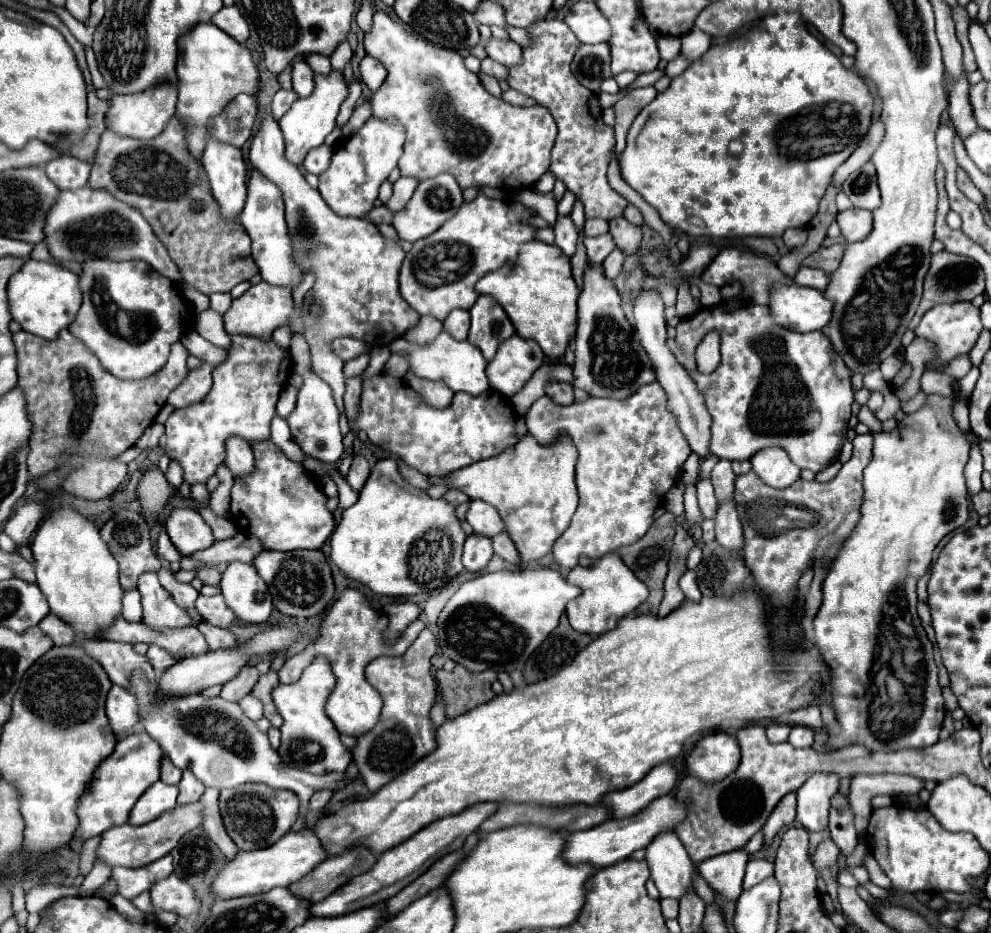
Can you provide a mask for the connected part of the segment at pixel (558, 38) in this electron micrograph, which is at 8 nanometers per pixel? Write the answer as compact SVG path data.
M552 18L534 22L526 28L526 32L530 36L530 46L524 48L520 66L508 70L508 84L510 88L546 106L558 124L558 138L552 148L550 172L556 180L562 180L566 190L570 190L584 204L586 218L604 218L606 222L620 218L630 202L612 190L606 178L610 164L608 154L614 148L614 130L602 122L598 94L580 86L570 70L570 62L580 46L580 40L564 22Z

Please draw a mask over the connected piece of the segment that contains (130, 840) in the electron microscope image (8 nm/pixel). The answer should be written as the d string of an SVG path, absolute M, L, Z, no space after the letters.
M192 802L188 806L176 806L174 810L164 812L160 818L156 818L154 822L148 822L144 826L130 826L130 824L114 826L102 834L102 842L96 852L96 858L104 860L110 866L128 866L128 868L146 866L154 860L166 856L180 842L180 838L186 832L194 830L196 826L202 826L202 820L204 820L204 810L202 810L200 802Z

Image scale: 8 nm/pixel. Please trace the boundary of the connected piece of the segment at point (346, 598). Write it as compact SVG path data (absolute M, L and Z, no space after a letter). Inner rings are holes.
M354 588L344 590L340 594L340 598L332 604L330 612L326 614L320 634L304 648L304 652L288 658L284 662L284 666L278 670L280 682L292 684L294 680L300 678L304 668L316 656L324 656L330 662L330 668L336 676L336 686L326 702L326 714L332 720L334 728L340 734L348 734L348 736L362 736L362 734L370 732L378 722L378 716L382 710L382 698L366 682L364 668L378 656L402 656L408 650L408 646L416 640L416 636L424 630L424 622L416 620L404 630L402 638L398 638L394 646L384 646L382 630L386 630L386 626L388 626L388 616L382 610L368 604L368 600L362 592L358 592Z

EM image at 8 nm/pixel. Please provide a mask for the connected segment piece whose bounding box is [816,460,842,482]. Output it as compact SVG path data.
M836 460L834 464L830 464L826 470L822 470L822 472L818 472L816 474L816 482L830 482L836 474L838 474L838 470L842 468L842 464Z

